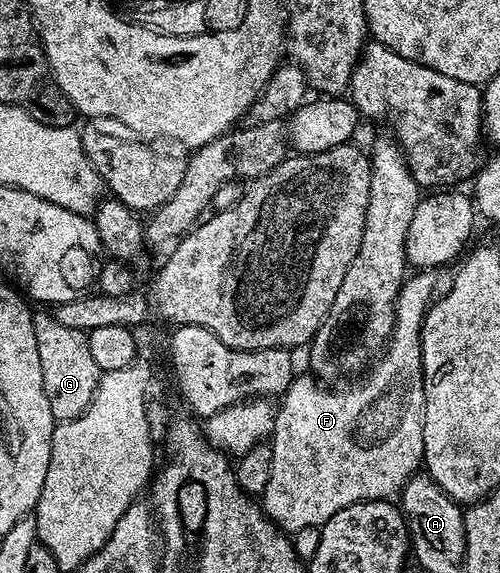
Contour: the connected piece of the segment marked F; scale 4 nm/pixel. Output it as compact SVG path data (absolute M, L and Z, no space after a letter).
M415 271L403 282L395 300L395 326L382 354L384 357L366 370L365 376L359 379L364 381L356 380L351 383L356 385L348 389L322 389L319 386L322 384L314 376L296 376L278 398L275 428L271 430L269 438L273 451L273 471L261 494L261 508L288 534L302 534L305 529L321 527L330 517L337 515L337 511L353 503L394 498L402 494L403 484L414 473L420 472L423 465L425 387L419 335L423 318L427 316L433 301L431 292L435 289L435 276L431 271Z

